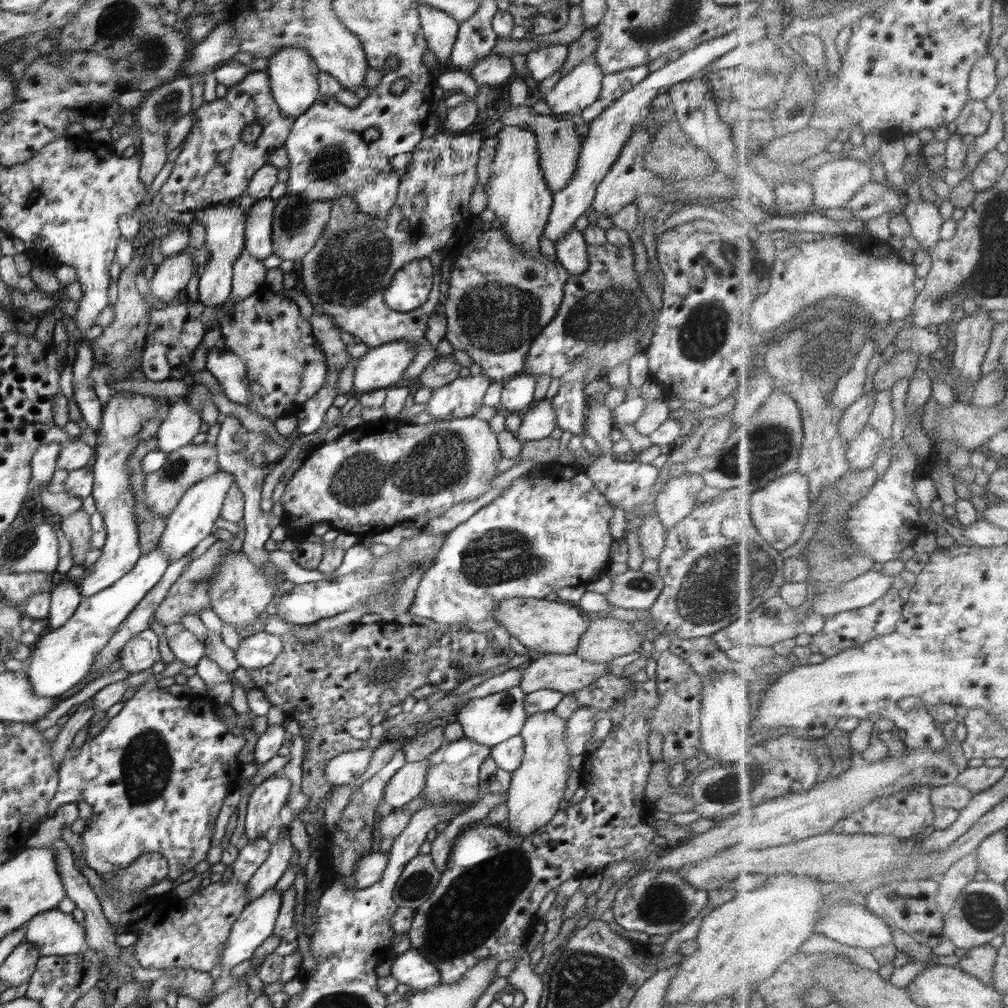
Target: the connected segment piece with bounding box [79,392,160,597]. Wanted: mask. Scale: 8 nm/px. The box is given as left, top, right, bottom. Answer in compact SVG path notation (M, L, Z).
M117 393L112 395L108 403L103 406L102 424L96 438L96 460L93 469L92 496L97 510L103 514L106 527L106 541L102 546L99 559L90 566L83 579L79 582L79 591L83 597L94 596L108 585L120 580L127 572L132 570L140 558L139 530L135 517L135 496L133 495L131 476L129 473L128 457L140 444L139 432L147 420L154 419L160 409L160 402L154 397L140 394Z

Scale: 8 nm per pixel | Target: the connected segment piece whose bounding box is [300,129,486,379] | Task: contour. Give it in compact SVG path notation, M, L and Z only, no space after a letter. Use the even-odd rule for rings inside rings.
M474 129L467 134L454 134L444 130L438 130L430 137L424 137L411 152L412 159L410 166L406 168L405 174L401 176L398 187L395 206L392 207L388 218L385 221L367 220L357 208L356 201L348 195L337 196L333 200L330 220L312 250L302 258L302 293L311 302L312 307L322 314L326 314L334 320L336 328L343 335L350 338L358 337L362 343L369 348L376 348L382 344L390 344L404 340L416 344L416 356L412 364L404 373L403 378L413 379L420 376L420 373L428 366L428 363L438 354L434 346L428 343L425 332L428 320L436 311L440 303L441 284L440 269L442 263L450 255L451 248L455 246L463 236L470 230L475 217L470 211L468 203L474 186L476 186L476 163L480 154L480 146L486 138L485 133ZM424 195L427 198L426 208L417 212L413 208L414 197ZM428 258L434 268L433 289L429 294L427 302L418 306L410 312L397 312L391 310L384 302L383 296L386 288L392 282L392 276L406 266L412 260Z

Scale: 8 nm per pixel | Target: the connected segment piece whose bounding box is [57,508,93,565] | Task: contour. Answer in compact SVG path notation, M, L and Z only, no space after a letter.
M80 509L64 517L64 519L57 520L58 526L61 527L62 532L66 534L66 539L70 541L72 547L73 564L83 564L86 558L86 553L92 550L90 546L90 539L92 539L92 529L88 515L84 509Z

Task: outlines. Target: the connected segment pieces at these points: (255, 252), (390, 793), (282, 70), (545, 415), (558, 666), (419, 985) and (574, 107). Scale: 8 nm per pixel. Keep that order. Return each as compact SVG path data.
M256 200L249 209L245 226L245 248L254 258L264 261L273 253L272 223L276 200Z
M426 759L404 764L404 767L390 778L384 789L384 803L386 802L394 809L401 809L414 798L418 798L426 787L428 767L430 762Z
M279 48L270 57L266 73L269 76L273 97L284 116L295 120L316 102L320 96L318 72L320 71L312 60L312 56L303 48Z
M553 377L545 398L523 412L522 423L513 432L522 445L529 440L540 440L558 434L556 413L552 407L554 396L556 396L556 377Z
M576 653L568 655L540 655L532 664L522 669L519 687L525 694L548 689L572 695L575 690L590 686L596 678L610 671L609 663L595 663L580 658Z
M414 947L393 959L391 975L398 984L411 986L411 991L421 991L441 983L440 971L436 965Z
M594 56L585 58L565 76L561 76L556 86L543 98L544 102L551 108L554 116L564 114L565 117L570 117L576 114L576 112L580 112L583 108L588 108L588 106L594 104L596 100L598 100L604 75Z

